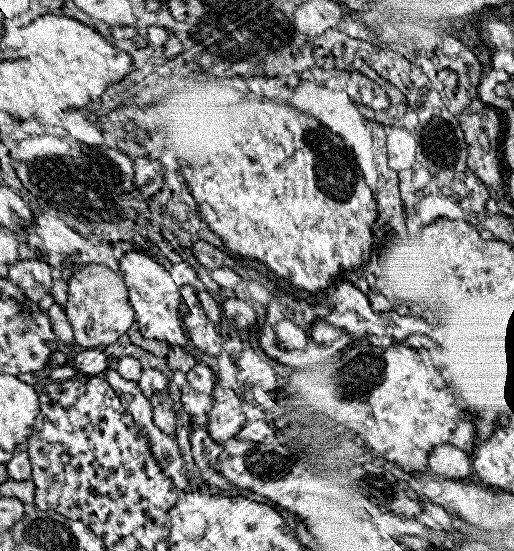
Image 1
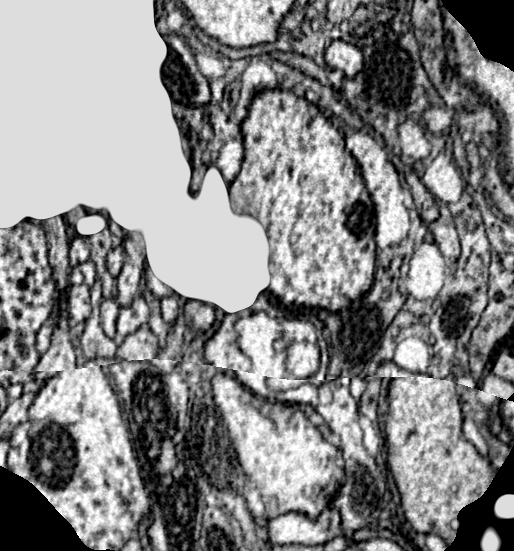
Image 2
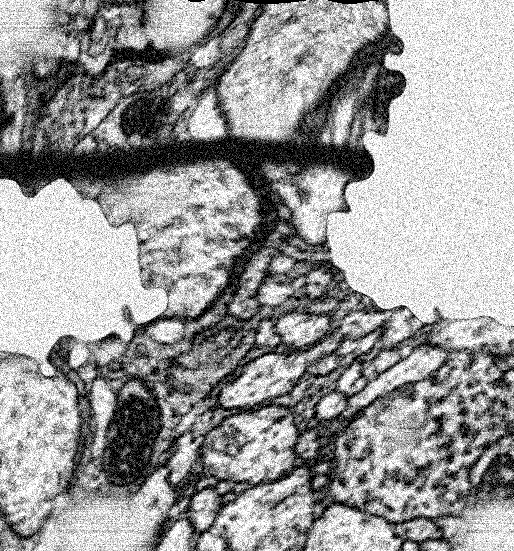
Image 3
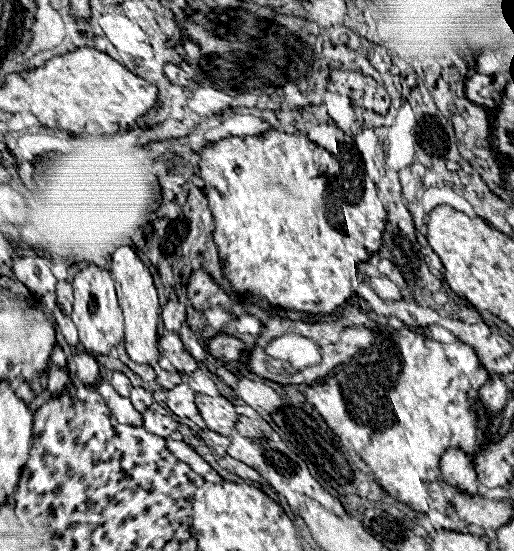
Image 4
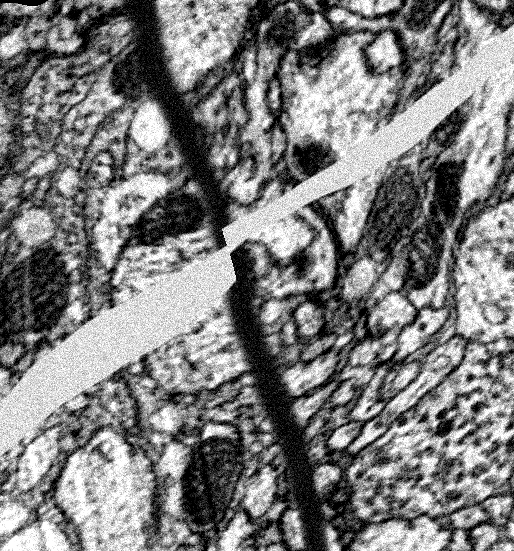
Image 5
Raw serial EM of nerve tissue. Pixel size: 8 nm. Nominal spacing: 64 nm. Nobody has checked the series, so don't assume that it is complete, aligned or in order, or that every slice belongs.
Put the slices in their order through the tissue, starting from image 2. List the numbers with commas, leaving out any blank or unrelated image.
2, 3, 5, 1, 4

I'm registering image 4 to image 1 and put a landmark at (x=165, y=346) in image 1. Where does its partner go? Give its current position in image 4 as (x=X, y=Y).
(x=149, y=369)

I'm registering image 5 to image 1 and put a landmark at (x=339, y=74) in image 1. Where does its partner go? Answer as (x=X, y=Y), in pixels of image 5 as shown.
(x=90, y=200)

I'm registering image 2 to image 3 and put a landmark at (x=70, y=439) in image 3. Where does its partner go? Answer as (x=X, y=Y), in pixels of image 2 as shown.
(x=207, y=18)

